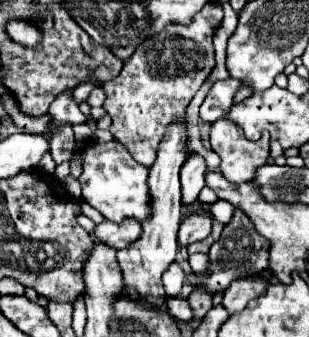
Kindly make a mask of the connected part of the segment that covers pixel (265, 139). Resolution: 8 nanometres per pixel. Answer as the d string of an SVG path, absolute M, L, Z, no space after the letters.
M224 117L212 123L210 147L220 155L220 173L232 183L246 183L266 163L270 137L262 135L258 141L250 141L244 137L242 127Z

